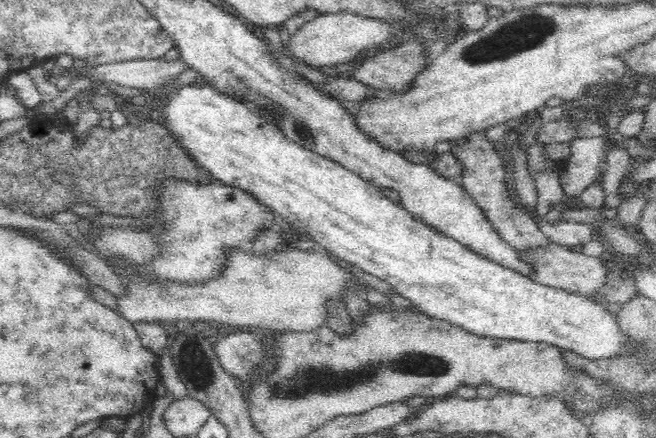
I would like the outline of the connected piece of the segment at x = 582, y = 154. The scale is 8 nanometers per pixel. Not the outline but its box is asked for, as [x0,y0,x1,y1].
[559,137,606,197]

